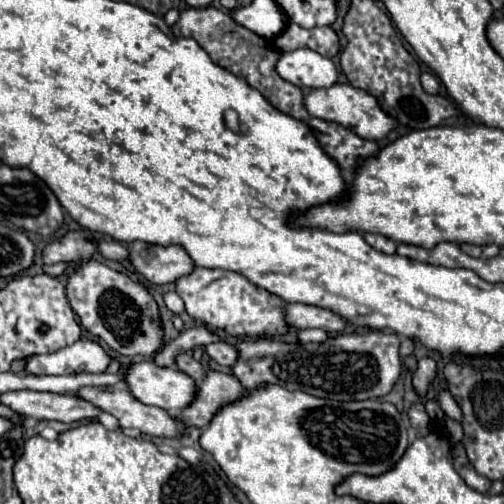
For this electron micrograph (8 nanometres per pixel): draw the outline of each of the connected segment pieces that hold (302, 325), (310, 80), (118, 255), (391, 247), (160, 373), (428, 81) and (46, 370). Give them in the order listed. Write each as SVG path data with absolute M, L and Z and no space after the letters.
M301 303L285 305L285 323L289 327L295 327L297 331L319 327L329 335L331 335L331 325L333 325L333 333L339 333L345 327L345 321L339 319L335 313L313 305L301 305Z
M295 49L289 53L281 53L275 69L285 81L301 89L331 87L335 85L339 75L335 63L313 49Z
M99 241L97 251L99 251L101 257L111 259L111 261L123 261L123 259L127 259L127 255L129 255L127 247L121 245L119 241Z
M363 233L363 237L365 237L365 241L371 245L371 247L375 247L377 251L381 251L381 253L395 253L395 241L391 241L389 237L385 237L385 235L379 235L379 233Z
M141 361L141 363L133 363L129 365L129 369L125 371L123 375L131 395L137 399L137 401L143 401L145 405L155 405L155 407L161 407L165 409L171 416L179 415L181 409L185 409L193 397L195 397L195 381L185 375L183 371L179 369L173 369L173 367L159 367L155 365L153 361Z
M421 73L421 85L427 93L439 93L439 79L433 73Z
M79 339L69 347L49 355L25 359L25 373L31 375L71 375L71 373L103 373L109 365L109 355L91 339Z

